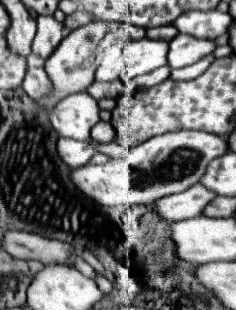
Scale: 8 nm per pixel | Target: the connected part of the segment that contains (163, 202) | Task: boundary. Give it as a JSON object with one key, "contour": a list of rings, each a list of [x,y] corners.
{"contour":[[[198,183],[182,193],[168,195],[168,197],[154,201],[154,209],[166,221],[180,221],[180,219],[202,215],[200,209],[204,209],[204,205],[208,205],[208,201],[212,201],[212,197],[214,197],[214,193],[208,193],[208,189],[204,189]]]}

